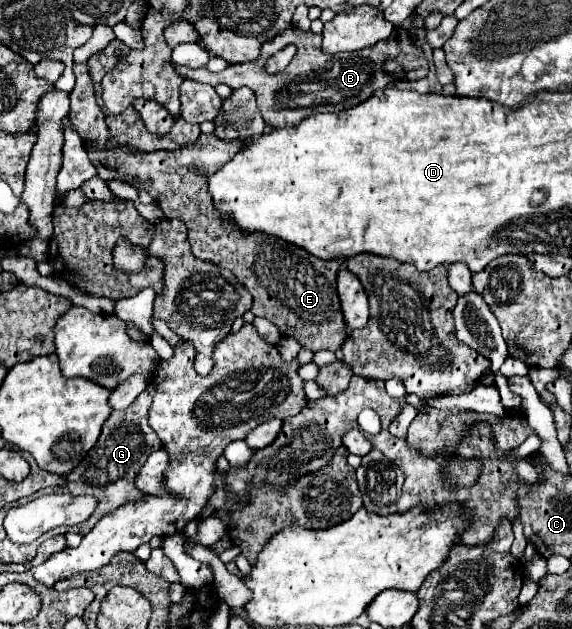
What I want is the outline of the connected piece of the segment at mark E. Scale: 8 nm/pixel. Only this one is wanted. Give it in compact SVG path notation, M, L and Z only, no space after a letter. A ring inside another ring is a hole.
M75 64L73 66L77 84L71 90L71 112L69 112L69 122L73 126L73 130L81 136L87 156L91 160L91 164L97 168L97 176L103 180L123 180L135 188L143 188L147 190L155 202L161 206L161 210L165 212L167 218L179 218L185 222L187 226L187 238L191 242L193 254L201 260L211 260L213 264L219 264L221 268L231 270L237 280L251 292L253 296L253 308L251 312L259 318L267 318L269 322L273 322L279 330L281 336L285 338L295 338L301 348L307 348L311 352L319 352L319 350L331 350L337 352L343 342L347 340L347 324L343 318L343 310L341 310L341 302L337 296L337 272L341 268L339 260L317 260L315 256L309 256L309 252L287 244L283 240L277 240L273 236L265 236L265 234L243 234L237 228L233 228L231 224L227 224L227 220L221 220L217 210L213 208L213 200L207 192L207 184L203 178L203 174L211 174L213 170L219 170L223 164L227 164L237 150L243 146L243 142L239 140L219 140L213 134L201 134L197 142L187 144L175 152L171 150L155 150L155 152L135 152L131 154L129 148L109 148L109 128L103 120L103 112L99 108L99 104L95 102L95 94L93 94L93 82L91 76L87 72L85 64Z

